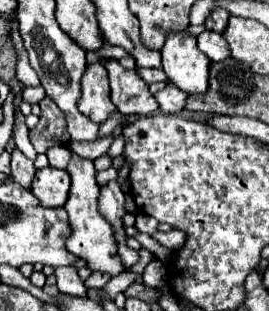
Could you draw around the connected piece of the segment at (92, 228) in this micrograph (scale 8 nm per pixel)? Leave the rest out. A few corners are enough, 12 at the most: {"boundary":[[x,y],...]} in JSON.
{"boundary":[[71,154],[67,250],[91,270],[123,272],[97,210],[93,160]]}

